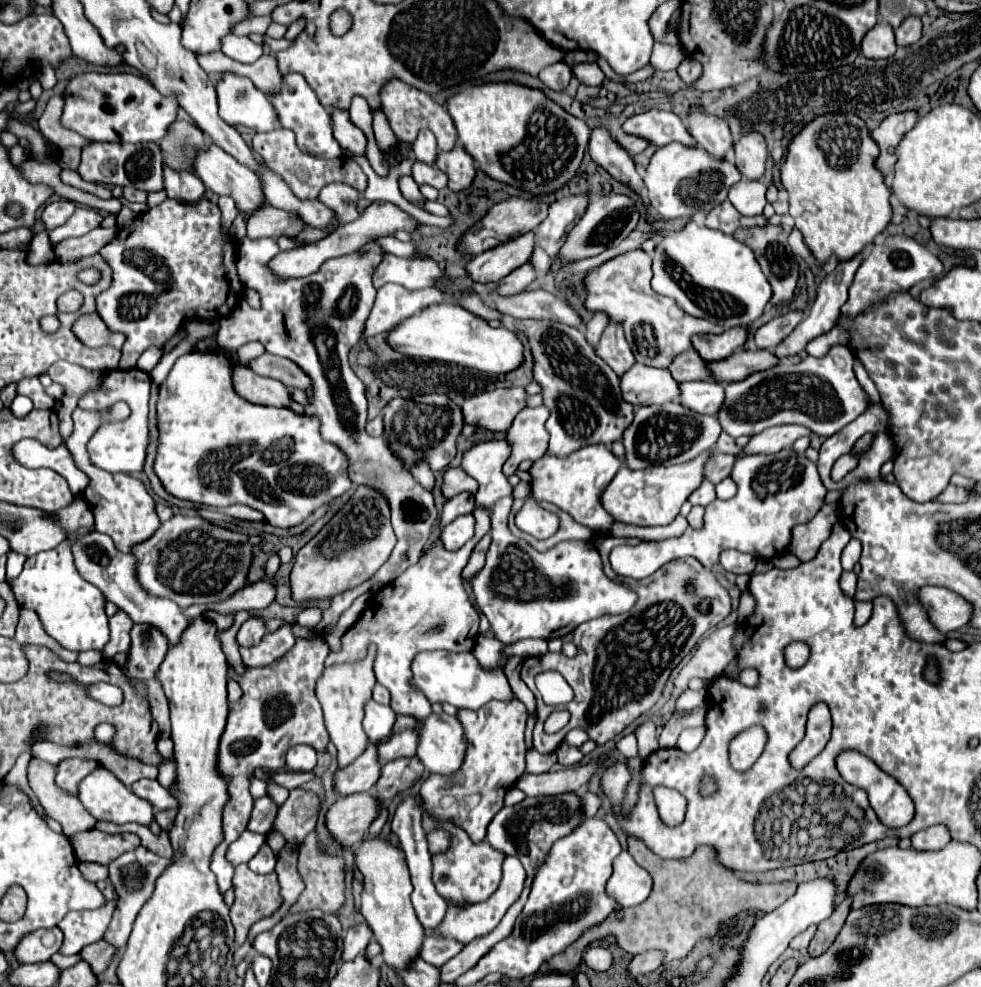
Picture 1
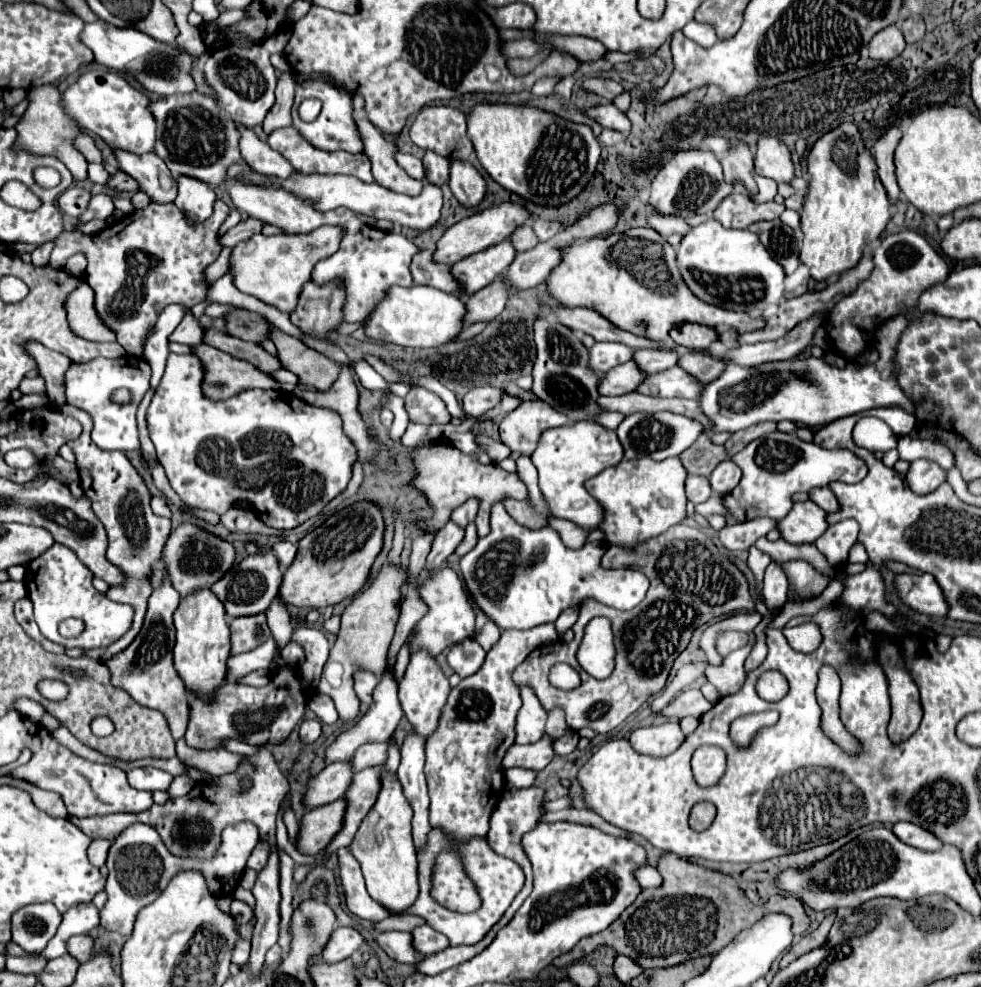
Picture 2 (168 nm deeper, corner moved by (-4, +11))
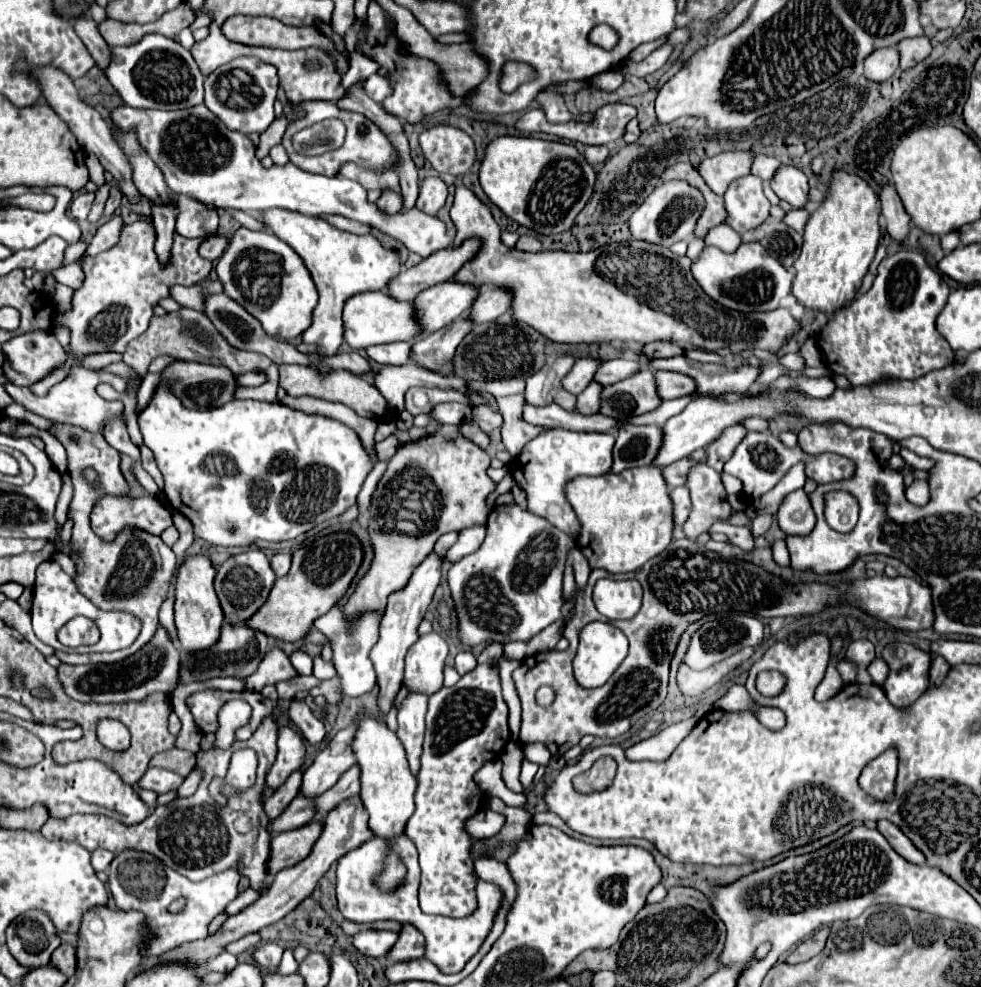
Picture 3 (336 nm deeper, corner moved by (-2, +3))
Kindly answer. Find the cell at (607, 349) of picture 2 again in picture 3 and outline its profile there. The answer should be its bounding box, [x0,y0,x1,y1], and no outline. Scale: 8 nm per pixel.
[562,358,600,396]

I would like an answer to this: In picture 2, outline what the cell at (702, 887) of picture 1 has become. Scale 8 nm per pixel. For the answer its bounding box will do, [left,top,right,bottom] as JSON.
[552,852,810,968]

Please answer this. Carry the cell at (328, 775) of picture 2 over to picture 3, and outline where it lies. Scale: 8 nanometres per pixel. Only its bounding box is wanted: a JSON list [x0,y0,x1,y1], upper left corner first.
[268,796,312,834]

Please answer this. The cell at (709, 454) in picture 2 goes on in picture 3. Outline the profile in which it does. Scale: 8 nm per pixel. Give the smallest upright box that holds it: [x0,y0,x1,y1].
[662,458,698,488]

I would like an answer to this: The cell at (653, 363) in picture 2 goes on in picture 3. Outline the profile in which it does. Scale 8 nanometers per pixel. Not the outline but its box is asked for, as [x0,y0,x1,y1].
[594,358,640,386]

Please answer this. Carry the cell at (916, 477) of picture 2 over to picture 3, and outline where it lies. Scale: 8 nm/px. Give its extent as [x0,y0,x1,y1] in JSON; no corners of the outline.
[906,480,930,506]

